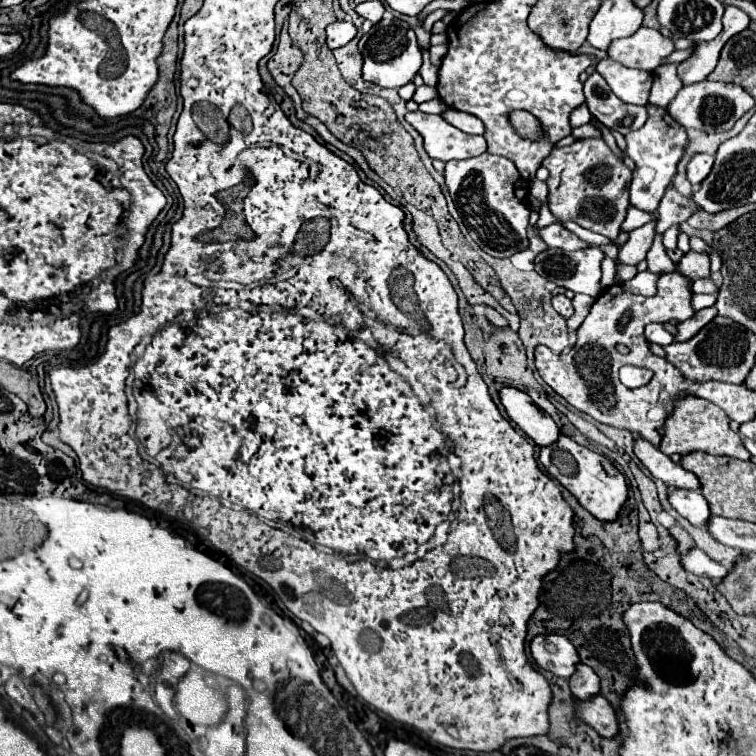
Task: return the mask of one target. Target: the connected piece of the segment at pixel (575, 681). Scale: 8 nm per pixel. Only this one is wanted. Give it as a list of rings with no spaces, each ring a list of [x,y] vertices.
[[[576,665],[576,673],[570,677],[570,691],[574,697],[592,697],[600,691],[600,679],[588,665]]]

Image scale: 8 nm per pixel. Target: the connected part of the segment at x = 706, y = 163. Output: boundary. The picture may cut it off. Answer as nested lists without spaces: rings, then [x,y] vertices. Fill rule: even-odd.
[[[708,153],[694,155],[688,163],[688,181],[692,185],[700,185],[708,177],[708,173],[712,169],[712,163],[714,163],[714,157],[708,155]]]

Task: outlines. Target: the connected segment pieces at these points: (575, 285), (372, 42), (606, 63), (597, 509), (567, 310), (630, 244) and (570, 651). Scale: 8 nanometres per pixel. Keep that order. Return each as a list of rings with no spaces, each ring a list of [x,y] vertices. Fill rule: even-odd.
[[[588,247],[578,251],[560,251],[546,249],[536,255],[534,265],[536,271],[548,281],[566,287],[574,293],[586,293],[598,297],[600,289],[600,265],[604,259],[604,251],[600,247]]]
[[[382,19],[376,23],[368,33],[362,35],[358,49],[364,57],[364,79],[380,85],[380,87],[392,87],[398,89],[412,81],[412,77],[418,73],[422,65],[422,53],[416,45],[416,35],[412,27],[402,19]]]
[[[611,58],[601,60],[596,71],[604,77],[604,81],[610,85],[614,95],[624,103],[632,103],[632,105],[648,103],[652,73],[624,67]]]
[[[560,433],[560,437],[556,439],[556,443],[540,447],[538,461],[540,461],[540,463],[544,465],[544,469],[546,469],[554,479],[558,479],[558,481],[580,501],[580,505],[582,505],[584,509],[588,509],[594,517],[598,517],[600,521],[612,521],[612,519],[616,519],[620,507],[624,505],[624,501],[626,501],[626,497],[628,497],[628,485],[626,485],[626,481],[624,481],[624,475],[612,465],[612,461],[610,461],[608,457],[604,457],[604,455],[600,455],[600,453],[594,453],[594,451],[578,445],[576,441],[572,441],[570,437],[566,437],[566,435]],[[556,453],[568,453],[568,455],[574,459],[578,471],[576,471],[574,475],[562,475],[562,473],[558,471],[558,467],[556,467],[556,465],[558,465],[558,459],[556,459],[556,457],[560,457],[560,455],[556,455]]]
[[[554,295],[554,297],[552,297],[552,305],[554,305],[554,309],[556,309],[562,317],[566,317],[566,319],[574,313],[572,303],[570,303],[570,299],[568,299],[566,295]]]
[[[656,221],[646,223],[644,227],[638,227],[630,233],[630,239],[622,245],[620,255],[618,255],[620,263],[638,265],[646,257],[646,251],[650,249],[650,245],[654,241],[654,225],[656,225]]]
[[[536,635],[530,641],[530,655],[540,669],[554,673],[556,677],[570,677],[574,665],[580,661],[574,645],[560,635]]]

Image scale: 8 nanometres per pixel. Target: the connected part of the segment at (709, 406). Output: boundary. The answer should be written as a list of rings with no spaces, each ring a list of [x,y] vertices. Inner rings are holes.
[[[691,395],[680,396],[674,401],[674,410],[664,423],[664,437],[660,451],[666,455],[686,455],[688,451],[704,451],[710,455],[728,455],[736,459],[750,459],[752,455],[742,443],[742,437],[730,428],[730,418],[717,405]]]

